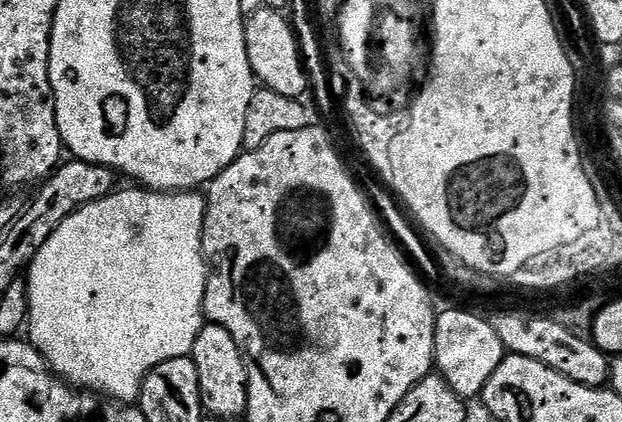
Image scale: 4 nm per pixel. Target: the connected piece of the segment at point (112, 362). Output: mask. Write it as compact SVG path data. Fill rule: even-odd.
M131 186L123 192L117 190L111 196L104 196L100 200L90 202L86 206L82 206L74 214L70 214L62 222L62 226L58 230L54 230L54 234L50 234L50 238L46 238L46 246L42 246L42 250L38 250L34 261L34 269L36 268L36 288L34 284L34 298L28 301L28 311L30 313L30 332L32 328L32 336L30 335L30 343L44 356L44 360L48 363L49 368L60 377L61 380L68 381L69 384L89 392L103 394L105 397L111 398L117 402L132 402L139 397L140 387L144 381L144 376L153 368L162 362L166 362L170 358L182 358L183 356L192 355L192 347L198 338L200 329L206 323L204 311L204 291L208 285L208 262L204 259L204 244L202 243L202 234L204 233L204 205L205 197L199 191L193 190L190 192L153 192L145 190L140 186Z

